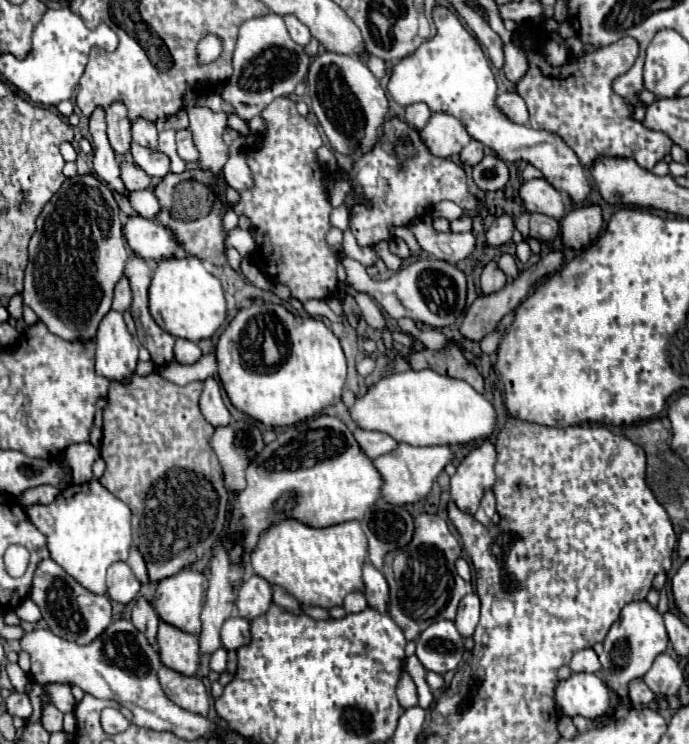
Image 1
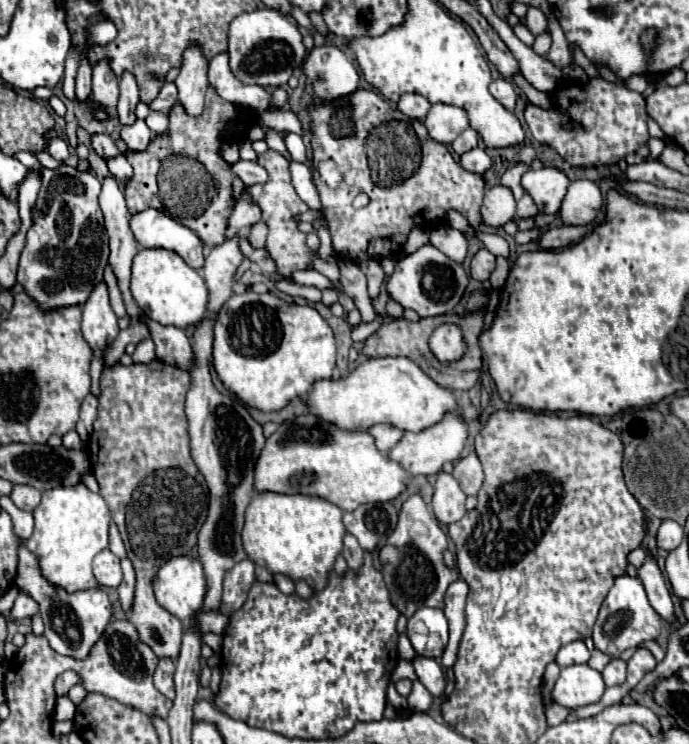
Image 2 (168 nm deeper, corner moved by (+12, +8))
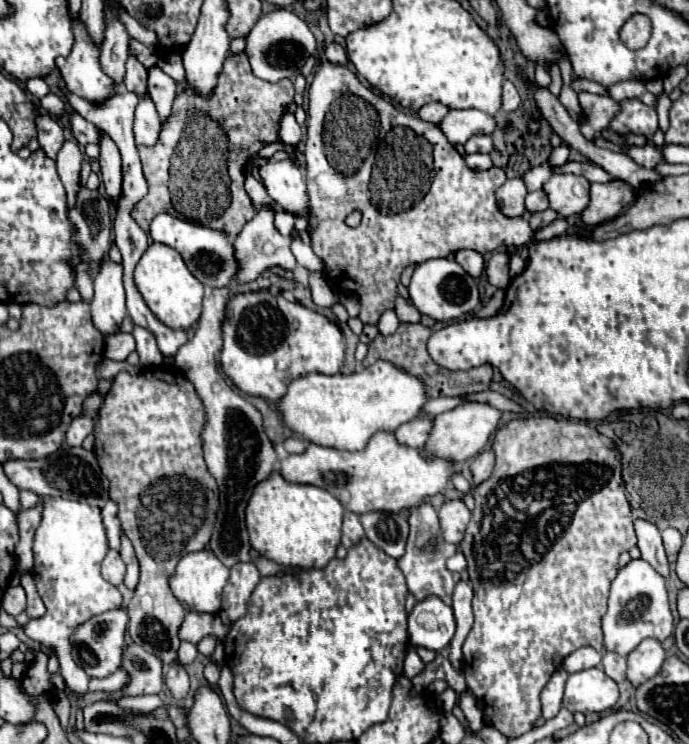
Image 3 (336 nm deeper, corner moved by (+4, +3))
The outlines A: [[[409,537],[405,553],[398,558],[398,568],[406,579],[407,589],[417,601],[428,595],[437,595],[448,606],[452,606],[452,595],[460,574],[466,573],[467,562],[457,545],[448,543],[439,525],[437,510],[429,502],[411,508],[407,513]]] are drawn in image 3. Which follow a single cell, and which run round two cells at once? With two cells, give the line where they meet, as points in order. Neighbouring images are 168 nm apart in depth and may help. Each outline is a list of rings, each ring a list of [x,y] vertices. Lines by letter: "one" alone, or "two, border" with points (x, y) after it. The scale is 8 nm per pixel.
A: two, border (458, 549), (446, 560), (446, 566), (451, 571), (460, 573)

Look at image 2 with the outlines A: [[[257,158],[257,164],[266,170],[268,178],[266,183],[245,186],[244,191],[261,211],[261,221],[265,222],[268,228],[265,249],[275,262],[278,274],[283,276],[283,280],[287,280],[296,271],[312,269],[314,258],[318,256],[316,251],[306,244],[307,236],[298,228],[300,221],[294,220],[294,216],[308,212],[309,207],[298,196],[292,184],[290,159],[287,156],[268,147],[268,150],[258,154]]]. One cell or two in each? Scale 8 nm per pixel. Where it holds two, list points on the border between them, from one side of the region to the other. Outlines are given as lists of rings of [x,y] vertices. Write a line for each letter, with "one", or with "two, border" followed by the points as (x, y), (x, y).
A: one

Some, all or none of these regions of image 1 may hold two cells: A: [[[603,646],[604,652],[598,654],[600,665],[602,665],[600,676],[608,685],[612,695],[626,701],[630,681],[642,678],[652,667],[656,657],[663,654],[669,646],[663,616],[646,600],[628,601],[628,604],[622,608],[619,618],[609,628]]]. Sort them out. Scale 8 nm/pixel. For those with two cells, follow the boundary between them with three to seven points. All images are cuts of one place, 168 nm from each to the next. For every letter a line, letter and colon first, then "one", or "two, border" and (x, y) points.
A: one

